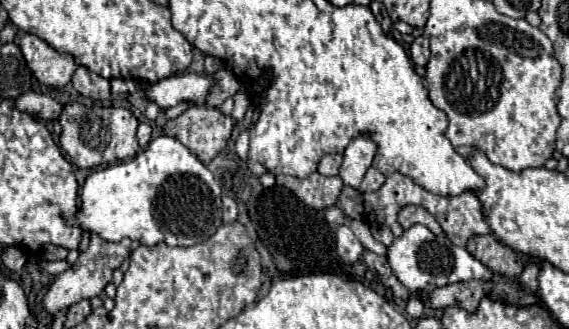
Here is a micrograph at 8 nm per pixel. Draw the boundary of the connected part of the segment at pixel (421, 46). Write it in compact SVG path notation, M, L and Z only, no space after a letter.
M415 37L415 41L411 43L411 59L415 65L425 67L429 61L429 41L425 37Z

